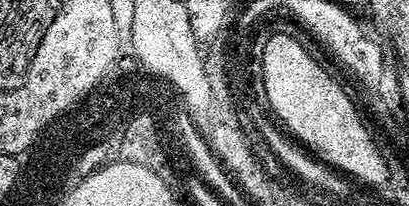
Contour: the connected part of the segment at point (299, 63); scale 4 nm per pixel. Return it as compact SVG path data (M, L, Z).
M279 35L274 37L274 42L266 48L267 90L269 91L267 100L274 117L283 126L287 125L288 132L297 141L304 142L321 161L328 162L325 163L328 167L350 176L356 183L367 188L387 186L387 165L383 159L380 143L377 144L371 139L371 134L367 131L358 108L351 103L351 98L343 91L342 84L304 46L302 41L293 40L292 36Z

